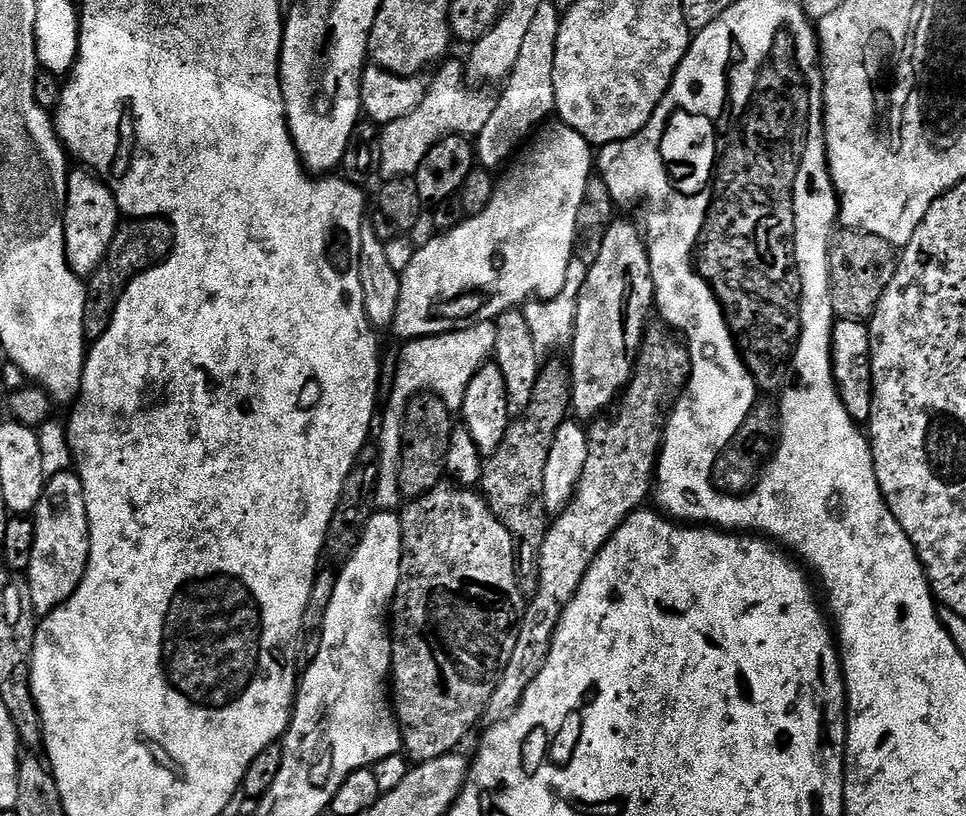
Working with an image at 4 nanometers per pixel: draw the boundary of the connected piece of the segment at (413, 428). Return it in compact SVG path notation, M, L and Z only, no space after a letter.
M421 393L412 399L404 412L399 490L403 499L416 499L430 489L439 487L445 471L446 449L454 427L453 413L441 399L432 393Z

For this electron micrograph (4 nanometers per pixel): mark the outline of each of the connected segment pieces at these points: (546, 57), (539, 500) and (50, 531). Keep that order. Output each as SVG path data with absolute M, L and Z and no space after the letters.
M552 2L543 4L534 17L534 23L530 25L530 34L526 45L528 72L517 71L507 85L507 87L509 86L508 104L497 103L494 119L482 133L484 149L479 149L478 152L479 167L496 170L499 164L505 163L504 165L507 165L517 155L521 145L529 139L530 133L539 129L555 113L554 50L558 42L561 19L562 12Z
M552 360L543 365L540 370L540 377L538 382L534 386L534 396L530 398L530 404L526 406L526 410L521 416L515 417L509 423L506 434L502 438L502 446L498 446L498 450L494 450L494 454L487 457L484 462L484 473L480 479L478 488L482 493L485 500L488 502L488 508L496 516L497 520L502 522L502 526L506 526L506 530L510 534L512 544L516 547L516 580L520 583L520 591L524 593L525 597L531 598L536 593L536 587L538 586L538 570L540 569L540 551L542 550L542 542L544 536L548 533L548 525L550 523L549 513L544 510L544 483L546 482L546 458L550 458L550 446L554 442L554 434L558 434L558 426L562 426L570 416L570 409L572 406L572 377L570 375L570 368L567 363L564 364L560 360Z
M69 470L47 477L44 493L34 513L34 554L27 570L30 598L37 617L48 616L78 590L88 565L90 530L86 498L79 475Z

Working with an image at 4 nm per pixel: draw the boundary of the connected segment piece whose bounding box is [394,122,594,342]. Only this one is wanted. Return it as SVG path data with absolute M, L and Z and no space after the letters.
M548 122L531 137L530 143L515 157L514 163L508 170L509 172L504 177L499 177L494 194L490 198L490 206L486 206L486 210L482 210L476 216L468 216L456 228L450 229L448 232L435 235L425 248L417 248L410 266L406 266L406 270L400 277L401 296L398 302L394 331L396 330L397 334L401 336L401 341L418 340L422 336L441 336L447 332L457 332L463 328L469 328L475 324L494 322L504 312L519 309L531 301L533 297L537 301L550 300L554 299L562 290L562 286L566 282L567 267L574 258L578 210L582 206L582 198L586 194L588 180L594 174L593 145L589 144L586 138L582 138L582 134L578 134L578 130L559 122Z

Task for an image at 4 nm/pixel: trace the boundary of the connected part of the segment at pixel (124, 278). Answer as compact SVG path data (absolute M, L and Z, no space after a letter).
M141 216L136 220L125 219L116 227L114 242L110 242L110 250L106 258L98 266L86 284L86 310L84 311L84 338L94 342L110 330L110 322L114 318L116 302L124 293L128 283L135 276L141 276L149 268L156 267L172 254L172 247L176 244L176 231L169 220L163 216Z

